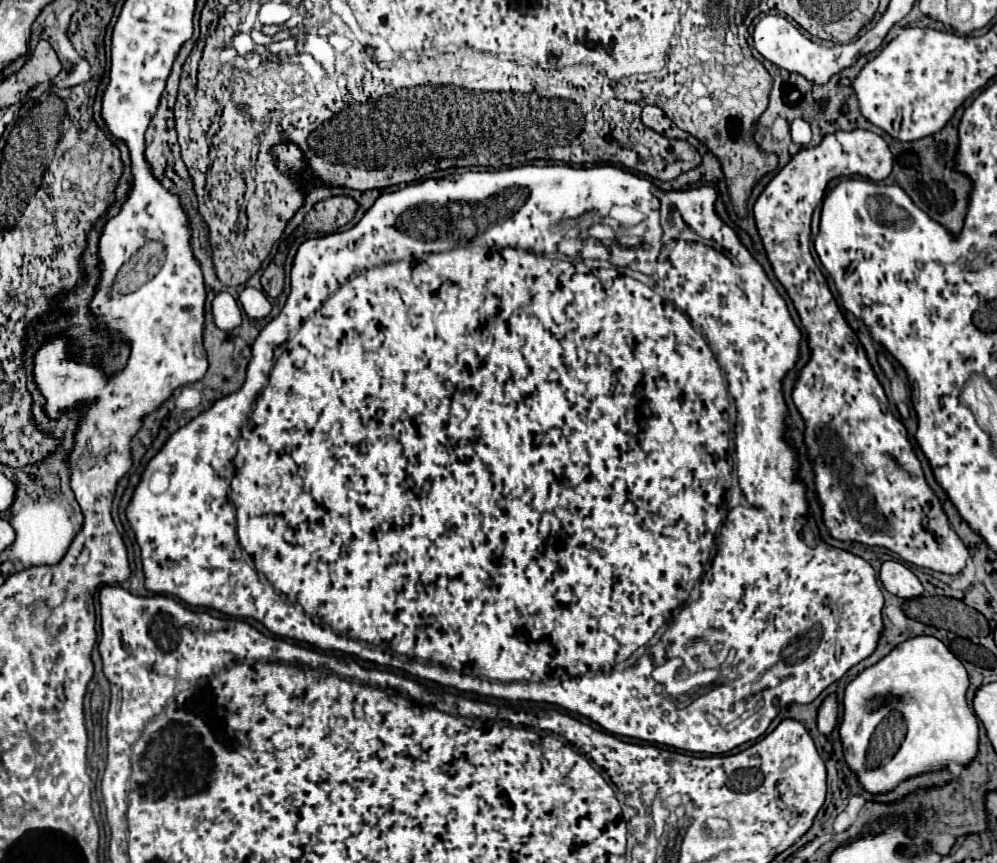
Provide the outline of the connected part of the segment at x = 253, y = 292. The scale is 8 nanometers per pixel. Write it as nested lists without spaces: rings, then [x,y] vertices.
[[[245,287],[239,295],[239,303],[241,303],[243,311],[253,319],[263,319],[271,313],[269,299],[265,297],[263,291],[259,291],[255,287]]]

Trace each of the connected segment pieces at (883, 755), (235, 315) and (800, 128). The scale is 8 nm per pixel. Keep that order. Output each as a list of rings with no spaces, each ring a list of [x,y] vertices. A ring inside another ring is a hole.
[[[917,635],[899,643],[879,663],[859,673],[845,689],[839,735],[843,741],[845,759],[857,773],[861,785],[869,793],[887,793],[897,787],[899,781],[911,775],[941,769],[943,765],[967,765],[975,757],[979,743],[977,717],[965,701],[967,687],[969,677],[963,663],[941,639],[933,635]],[[877,699],[881,705],[873,707],[873,701]]]
[[[219,293],[211,303],[211,311],[215,325],[221,331],[233,331],[241,325],[241,309],[229,293]]]
[[[794,119],[790,124],[790,132],[793,141],[799,145],[807,145],[812,139],[810,125],[805,121],[798,123],[798,119]]]

